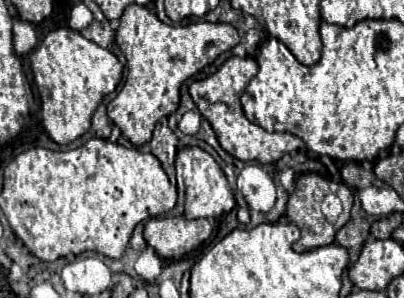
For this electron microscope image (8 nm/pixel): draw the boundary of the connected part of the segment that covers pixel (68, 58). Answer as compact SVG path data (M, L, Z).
M56 28L30 52L34 82L42 100L42 124L56 144L70 144L88 128L100 100L114 92L122 78L120 60L106 48L70 28Z

